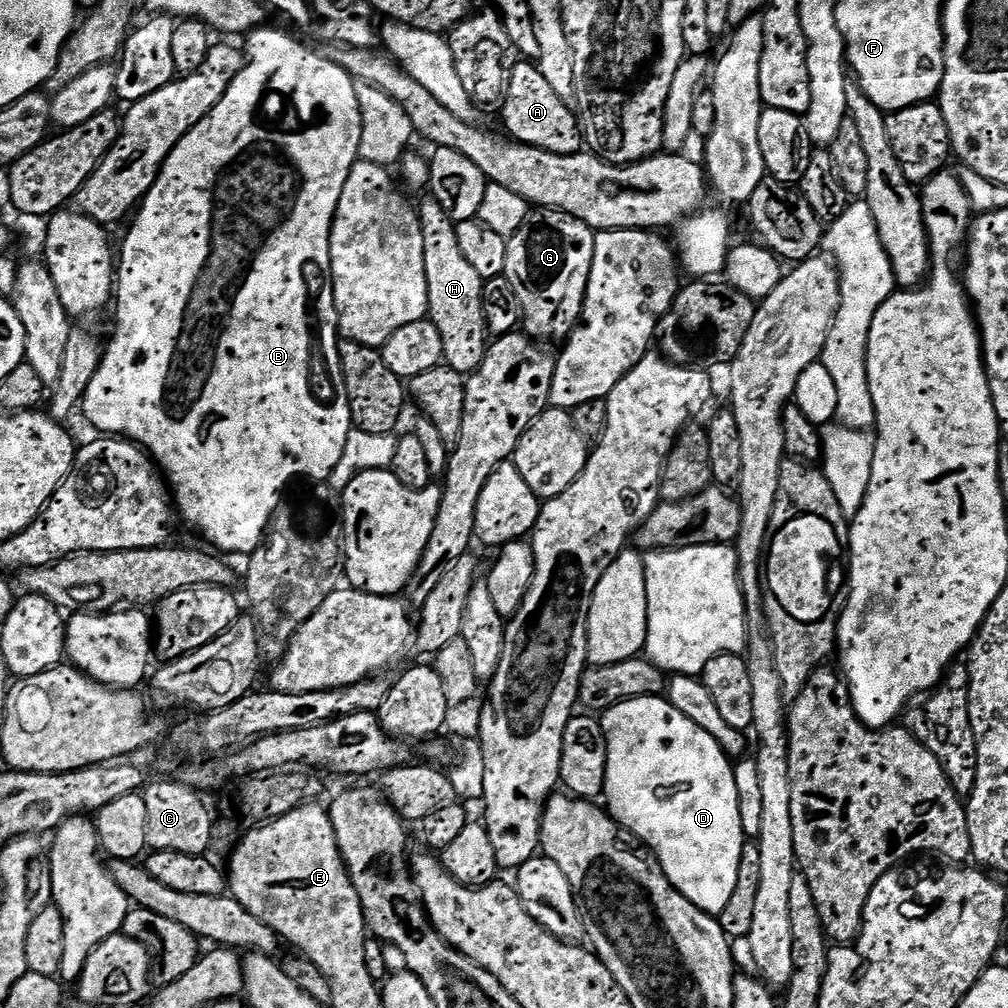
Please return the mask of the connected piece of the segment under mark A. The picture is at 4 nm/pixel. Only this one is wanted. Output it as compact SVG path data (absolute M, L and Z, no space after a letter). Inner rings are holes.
M517 62L514 66L510 90L504 99L502 111L505 128L503 131L517 144L529 144L547 152L567 156L585 147L584 133L577 113L569 104L562 102L562 98L558 98L550 82L542 78L540 69L535 63Z

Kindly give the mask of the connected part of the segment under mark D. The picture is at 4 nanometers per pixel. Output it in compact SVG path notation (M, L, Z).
M663 695L618 702L618 706L610 706L604 711L599 721L606 734L606 782L602 800L608 815L623 831L625 828L626 831L633 832L642 843L652 847L651 855L656 863L662 866L666 878L670 878L670 882L687 900L694 902L698 910L719 918L722 910L726 910L730 897L734 895L734 886L738 886L738 866L742 862L742 850L746 843L742 830L742 814L738 814L738 786L734 786L733 761L721 750L718 742L714 742L714 738L706 734L706 730L694 726L694 722L690 722L690 718L686 718L686 714L682 714L682 710L675 708Z

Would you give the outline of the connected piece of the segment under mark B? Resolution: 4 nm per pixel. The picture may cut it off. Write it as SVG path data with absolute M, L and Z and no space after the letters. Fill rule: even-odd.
M261 26L247 37L246 52L250 59L238 78L230 82L218 106L214 106L214 110L210 110L210 114L202 118L202 122L198 122L198 126L194 126L194 130L190 130L178 146L174 146L160 167L154 186L144 195L127 225L128 233L124 236L120 252L118 248L118 267L114 272L116 333L109 344L107 341L104 357L82 401L82 413L100 431L97 433L139 444L159 465L167 487L174 493L174 508L179 519L181 516L190 527L197 528L213 544L209 545L221 553L255 552L264 540L268 523L282 503L280 495L284 487L295 476L320 480L316 482L327 481L334 466L342 462L346 438L350 438L354 430L340 365L340 345L335 339L332 341L332 332L334 336L337 327L330 234L334 214L338 210L338 198L342 198L342 186L346 186L346 178L350 178L350 170L360 155L362 114L356 93L357 81L327 55L320 53L319 56L290 33L268 27ZM315 360L320 360L320 380L324 383L321 388L319 378L312 376Z

